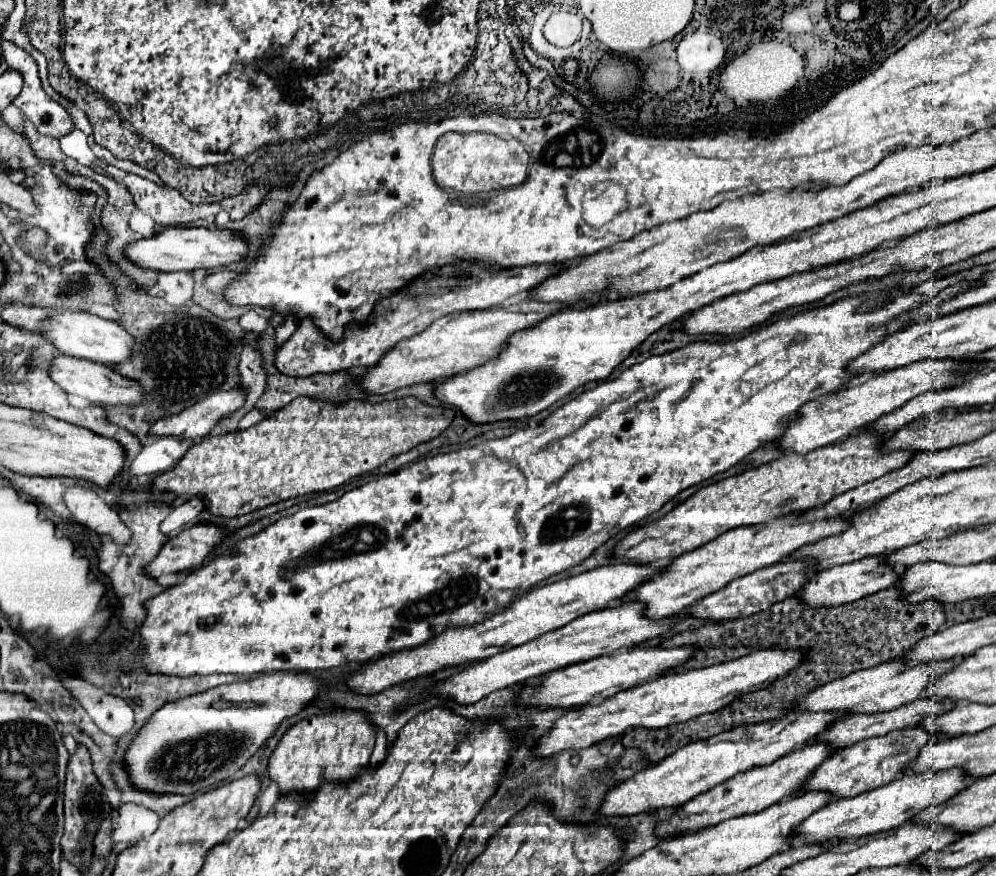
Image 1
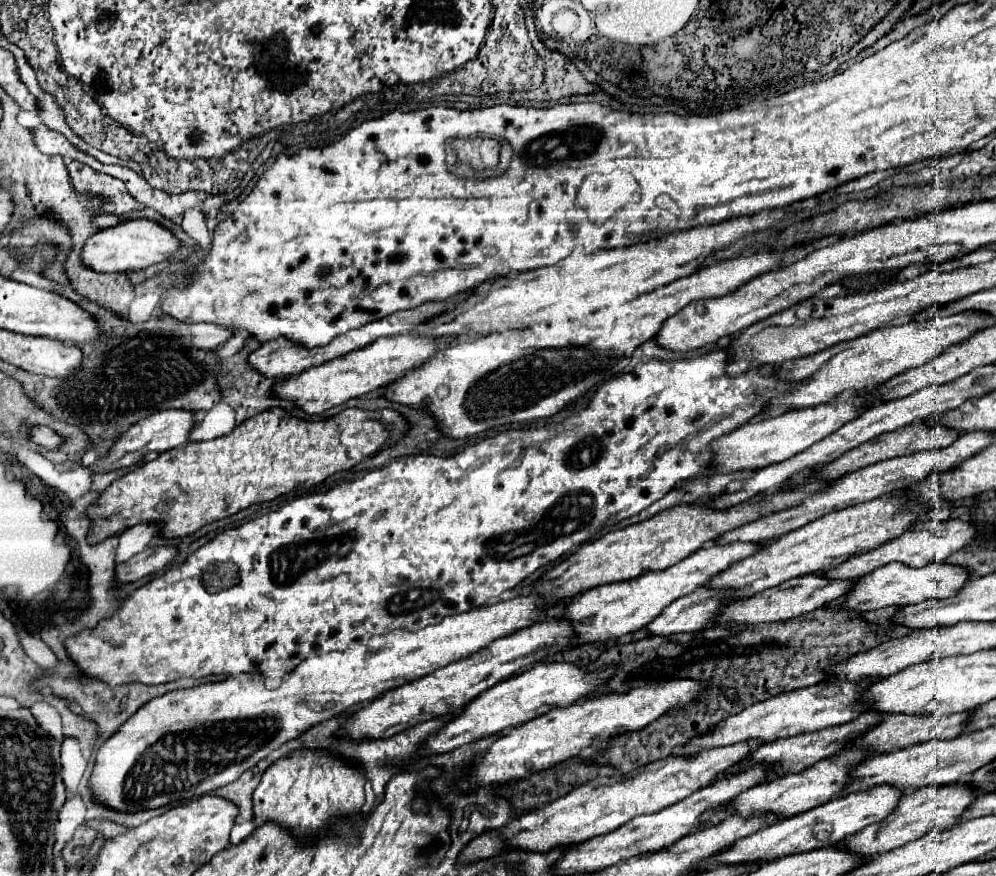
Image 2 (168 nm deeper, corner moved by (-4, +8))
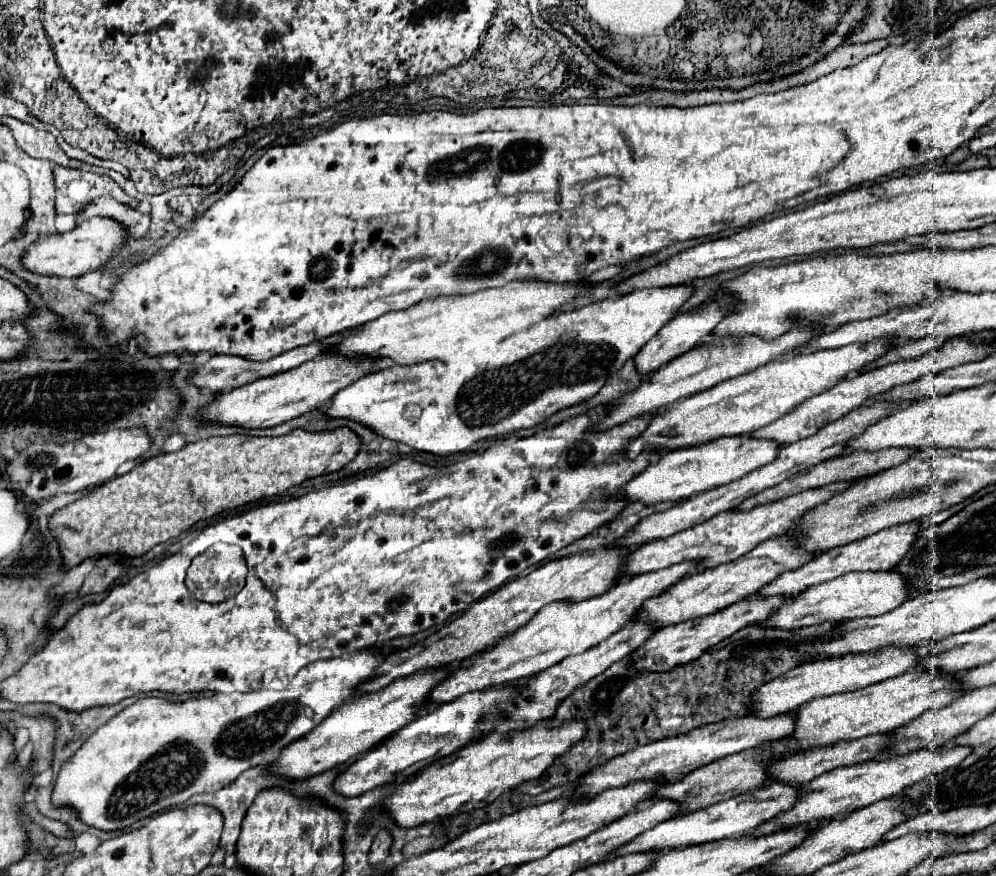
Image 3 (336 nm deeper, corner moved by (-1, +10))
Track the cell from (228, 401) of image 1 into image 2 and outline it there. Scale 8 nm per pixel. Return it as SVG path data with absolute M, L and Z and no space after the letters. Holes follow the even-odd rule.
M178 408L154 412L148 418L138 420L120 440L116 440L116 444L110 448L108 456L104 460L98 460L94 466L90 466L90 470L92 472L108 472L108 470L114 470L114 468L132 466L150 452L160 454L160 452L166 452L166 450L172 450L172 448L186 446L190 442L190 432L192 432L194 426L196 426L196 412L184 412L184 410L178 410Z

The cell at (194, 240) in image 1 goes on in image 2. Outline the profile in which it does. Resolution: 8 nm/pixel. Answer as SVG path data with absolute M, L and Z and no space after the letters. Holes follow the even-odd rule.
M136 218L136 220L128 220L124 224L106 228L102 232L98 232L96 236L92 236L84 244L82 260L86 266L90 266L96 272L134 272L134 270L142 270L152 264L170 260L176 252L180 252L180 248L182 248L182 244L172 230L168 230L166 226L162 226L154 220Z

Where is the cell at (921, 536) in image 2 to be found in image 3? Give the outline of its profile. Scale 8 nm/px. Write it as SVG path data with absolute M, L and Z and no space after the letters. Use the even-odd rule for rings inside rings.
M907 522L907 524L899 524L893 528L885 528L879 530L877 534L871 534L867 538L855 540L851 544L827 550L823 554L817 554L817 558L813 558L811 562L807 562L807 566L799 566L799 570L789 570L787 574L781 574L779 578L775 578L775 582L771 582L771 586L763 586L763 590L759 590L759 596L793 596L809 586L815 584L823 584L827 580L839 578L847 572L877 572L877 570L891 570L893 566L899 564L899 560L907 554L907 550L913 546L913 542L917 540L919 532L923 528L919 528L915 522Z

